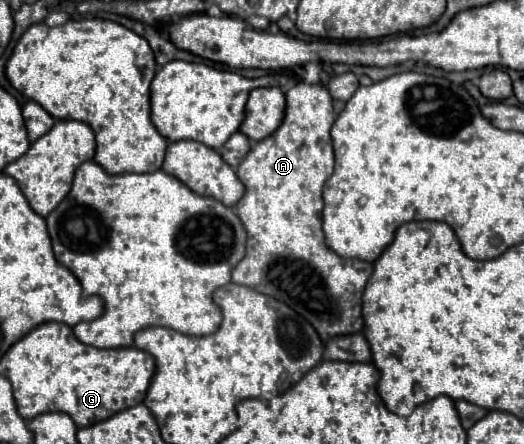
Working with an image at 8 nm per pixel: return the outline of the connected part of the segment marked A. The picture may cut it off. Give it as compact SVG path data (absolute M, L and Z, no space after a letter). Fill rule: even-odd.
M298 82L286 92L286 116L282 126L272 136L256 142L236 170L238 178L246 186L246 194L236 204L236 210L248 232L248 242L244 260L232 272L232 282L250 286L300 312L300 316L314 326L322 342L328 342L334 336L362 332L362 292L370 274L374 272L372 262L340 258L324 242L320 214L324 210L322 188L334 170L334 148L330 138L332 124L334 108L330 92L320 84Z

